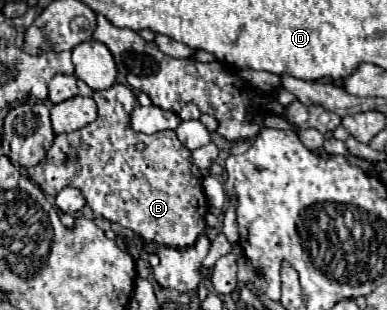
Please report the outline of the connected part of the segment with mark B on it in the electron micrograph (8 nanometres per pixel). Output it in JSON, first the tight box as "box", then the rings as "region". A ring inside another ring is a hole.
{"box":[28,84,208,248],"region":[[[114,84],[108,90],[96,90],[92,98],[98,104],[98,118],[86,128],[58,134],[48,156],[28,170],[30,180],[48,196],[56,196],[66,186],[78,188],[96,216],[104,216],[144,240],[174,248],[194,244],[206,230],[208,200],[190,150],[172,130],[148,136],[130,128],[130,112],[136,104],[130,86]],[[136,144],[144,144],[144,150],[138,150]]]}

